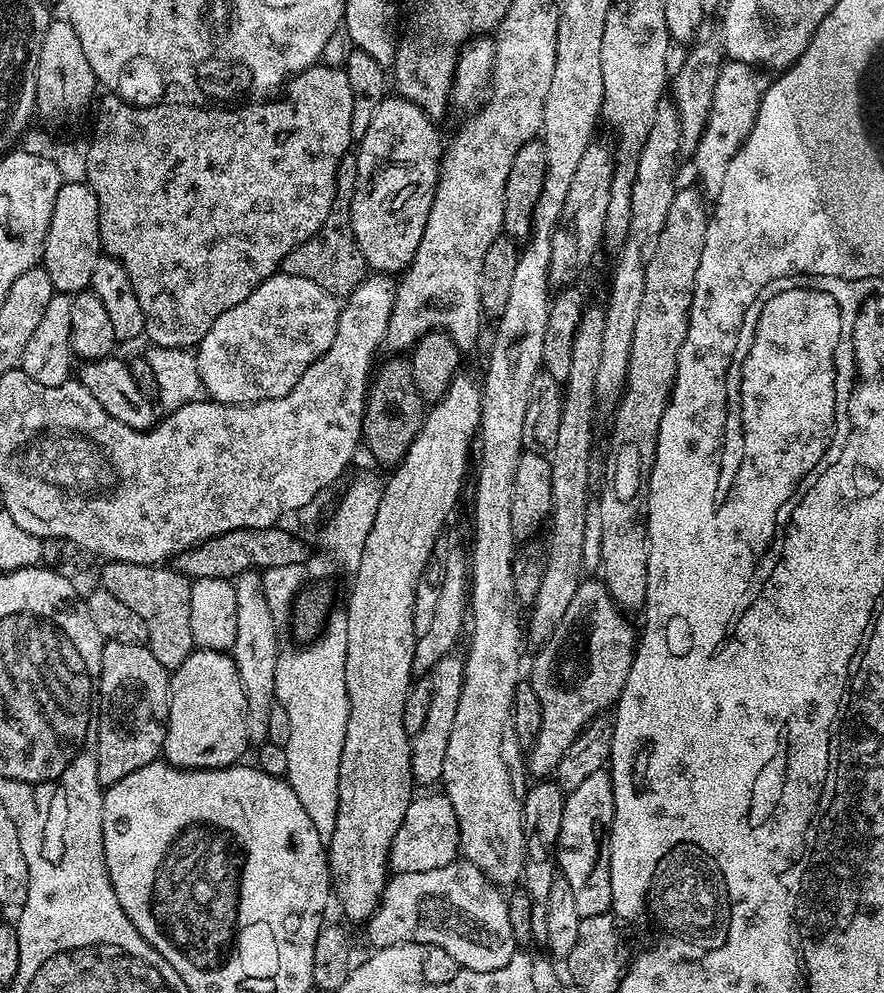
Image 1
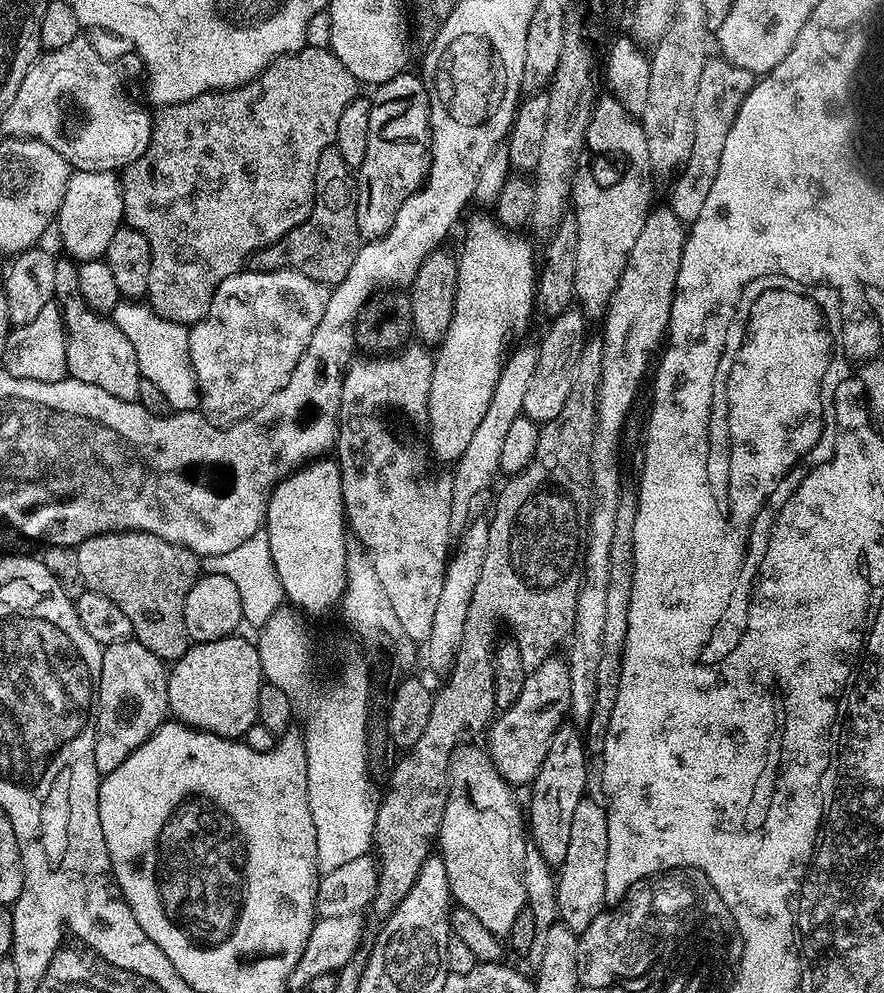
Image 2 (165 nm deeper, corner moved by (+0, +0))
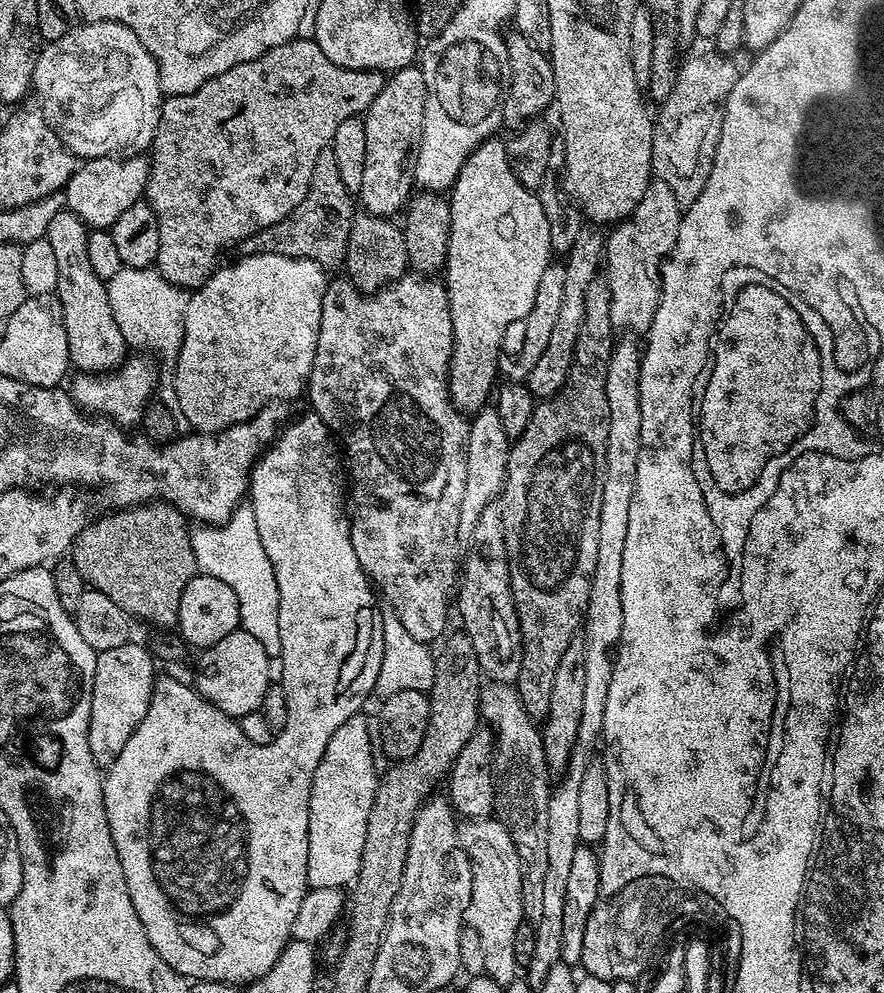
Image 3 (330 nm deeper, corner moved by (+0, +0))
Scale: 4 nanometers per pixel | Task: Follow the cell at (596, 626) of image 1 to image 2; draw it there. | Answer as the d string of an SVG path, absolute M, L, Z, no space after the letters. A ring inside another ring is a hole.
M556 654L549 656L547 660L535 665L529 671L522 686L522 694L518 694L518 702L503 709L491 725L493 728L488 736L490 742L486 744L487 749L496 763L496 768L513 786L531 785L532 780L542 769L542 762L545 761L551 739L565 723L572 707L568 662L561 657L559 660L558 656Z

